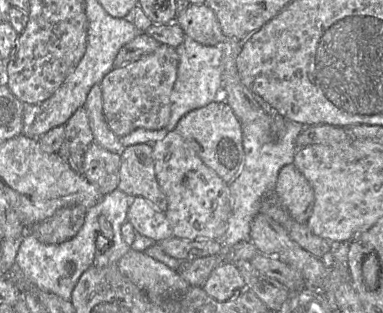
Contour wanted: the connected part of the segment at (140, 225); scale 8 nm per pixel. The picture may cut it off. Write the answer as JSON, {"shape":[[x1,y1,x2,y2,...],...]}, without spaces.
{"shape":[[141,196,131,199,127,220,135,232,151,238,156,243,172,236,165,212,158,210]]}

